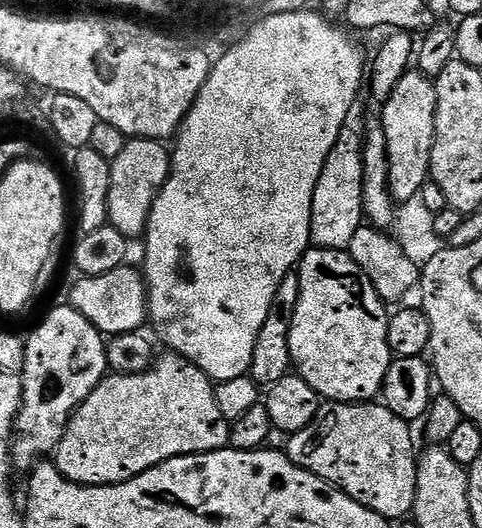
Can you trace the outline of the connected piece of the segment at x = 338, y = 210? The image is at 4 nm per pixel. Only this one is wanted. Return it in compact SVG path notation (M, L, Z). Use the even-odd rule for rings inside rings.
M354 127L343 128L334 143L333 150L325 160L321 177L314 188L313 210L310 216L310 234L312 245L317 248L350 249L353 235L362 227L364 160L362 135Z

